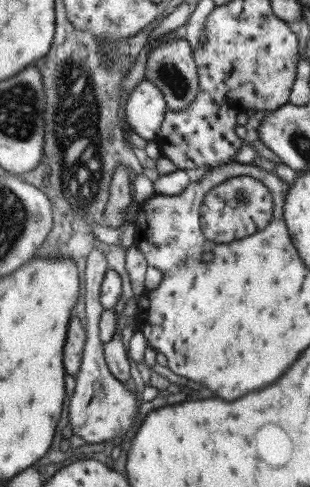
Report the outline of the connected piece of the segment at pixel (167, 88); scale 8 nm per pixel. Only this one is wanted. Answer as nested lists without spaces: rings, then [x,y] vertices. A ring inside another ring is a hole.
[[[172,38],[149,49],[144,64],[143,80],[151,82],[161,93],[168,111],[185,109],[197,96],[196,65],[192,60],[188,41],[183,38]]]

